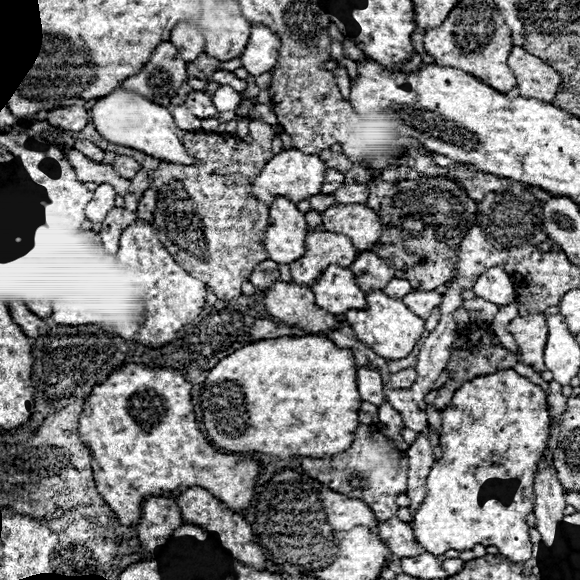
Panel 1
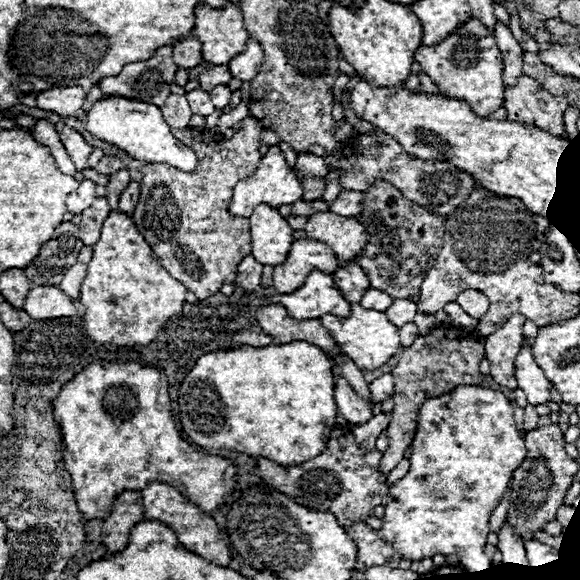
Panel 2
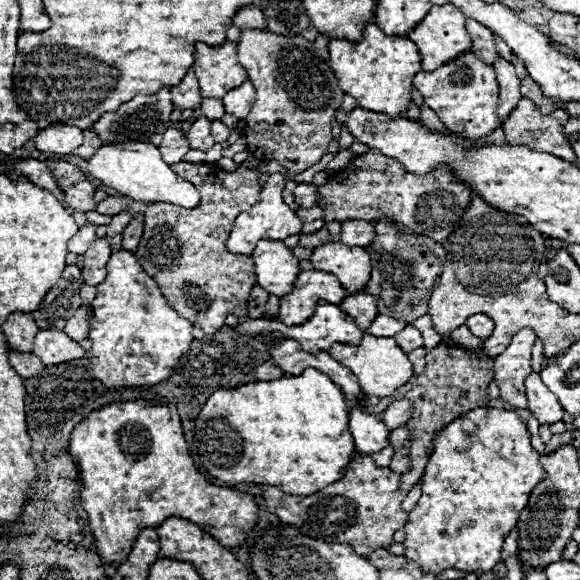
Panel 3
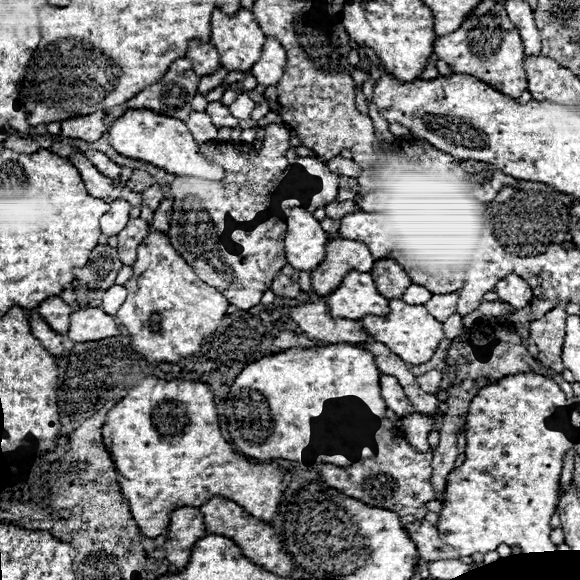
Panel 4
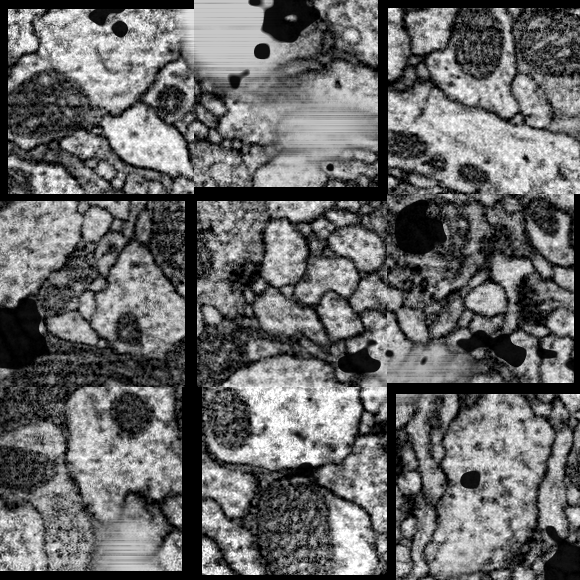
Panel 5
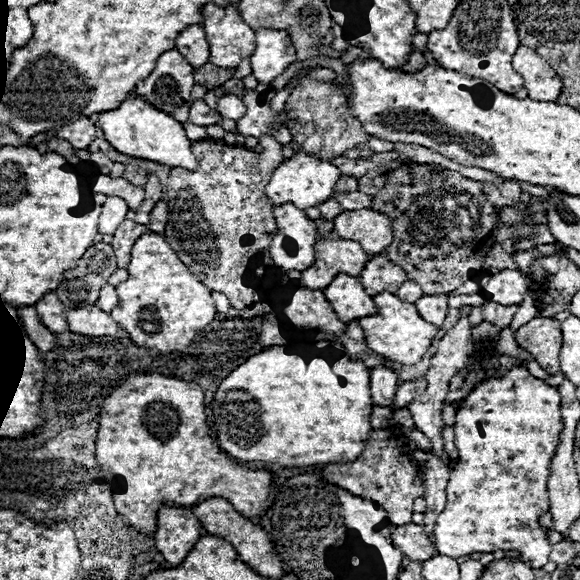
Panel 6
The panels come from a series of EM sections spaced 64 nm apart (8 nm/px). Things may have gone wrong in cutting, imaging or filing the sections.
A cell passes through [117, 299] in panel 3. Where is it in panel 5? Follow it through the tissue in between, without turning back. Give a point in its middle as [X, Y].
[140, 314]

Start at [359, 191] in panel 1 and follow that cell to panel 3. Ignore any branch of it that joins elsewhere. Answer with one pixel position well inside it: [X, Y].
[357, 233]

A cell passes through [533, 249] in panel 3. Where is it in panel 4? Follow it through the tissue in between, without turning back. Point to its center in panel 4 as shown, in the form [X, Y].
[524, 229]

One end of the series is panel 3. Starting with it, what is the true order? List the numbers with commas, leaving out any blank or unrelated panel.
3, 2, 4, 1, 6, 5

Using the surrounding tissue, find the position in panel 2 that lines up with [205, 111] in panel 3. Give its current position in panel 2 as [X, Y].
[209, 78]

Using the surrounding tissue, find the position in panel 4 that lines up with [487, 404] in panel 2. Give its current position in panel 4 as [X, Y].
[538, 390]

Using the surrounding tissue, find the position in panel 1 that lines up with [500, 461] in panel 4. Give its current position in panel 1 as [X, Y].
[478, 459]

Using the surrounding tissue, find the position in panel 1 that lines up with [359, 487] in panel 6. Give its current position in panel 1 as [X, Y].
[340, 480]

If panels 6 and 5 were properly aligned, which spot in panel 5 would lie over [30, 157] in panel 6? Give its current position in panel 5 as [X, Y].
[33, 166]

